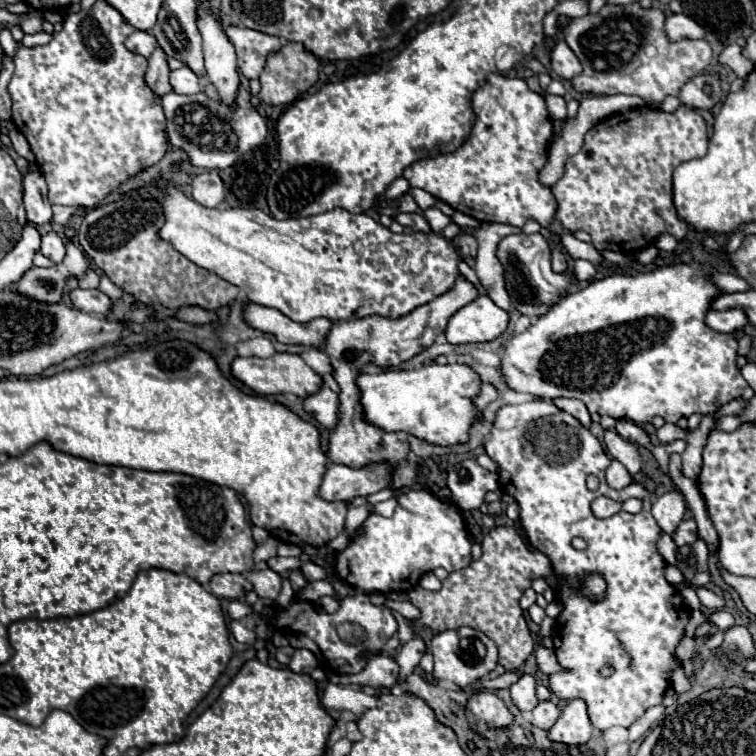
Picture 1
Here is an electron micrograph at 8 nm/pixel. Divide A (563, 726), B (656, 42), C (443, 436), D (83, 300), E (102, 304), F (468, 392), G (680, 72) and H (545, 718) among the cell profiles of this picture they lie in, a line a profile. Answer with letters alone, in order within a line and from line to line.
A
B G
C F
D E
H

